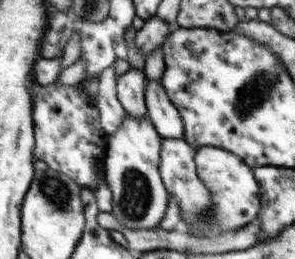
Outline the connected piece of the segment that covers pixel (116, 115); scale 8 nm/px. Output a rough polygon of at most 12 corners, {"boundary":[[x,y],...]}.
{"boundary":[[115,67],[98,74],[102,129],[112,135],[126,119]]}

